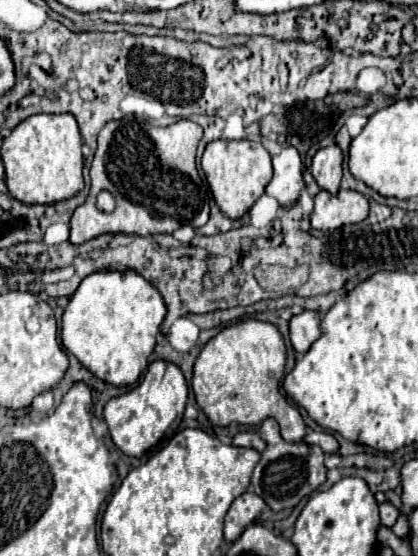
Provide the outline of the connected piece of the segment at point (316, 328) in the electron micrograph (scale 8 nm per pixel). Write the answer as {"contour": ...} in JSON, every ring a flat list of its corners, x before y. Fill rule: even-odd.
{"contour":[[304,310,290,320,290,340,296,352,306,354,310,346,320,338,320,312]]}

